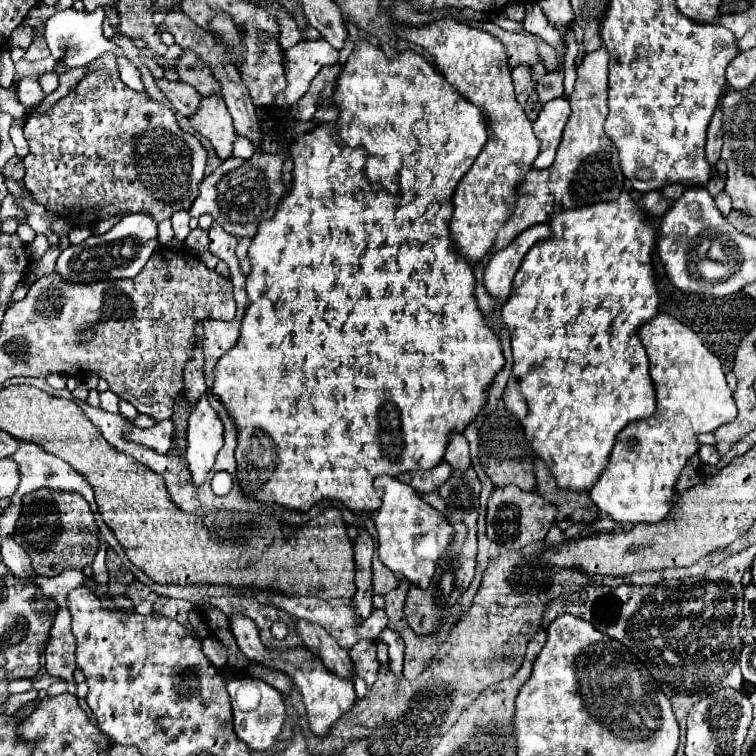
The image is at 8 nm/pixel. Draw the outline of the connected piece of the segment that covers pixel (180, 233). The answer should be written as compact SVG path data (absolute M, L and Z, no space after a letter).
M181 209L177 213L171 215L171 223L173 223L173 231L175 231L175 237L181 237L181 239L187 239L191 227L189 227L189 211Z

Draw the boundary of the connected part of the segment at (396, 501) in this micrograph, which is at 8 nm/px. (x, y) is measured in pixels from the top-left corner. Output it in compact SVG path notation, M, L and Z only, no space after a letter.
M377 477L375 487L383 489L383 505L377 511L375 527L379 533L379 557L381 561L397 575L403 575L413 585L427 589L431 577L435 575L437 563L447 553L453 541L453 527L449 525L447 517L441 515L437 509L431 509L415 489L403 485L395 477Z

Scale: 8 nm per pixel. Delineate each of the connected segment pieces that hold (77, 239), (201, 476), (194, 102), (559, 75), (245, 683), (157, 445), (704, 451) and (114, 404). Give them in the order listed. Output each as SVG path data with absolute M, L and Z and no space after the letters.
M72 227L68 234L68 238L71 245L79 245L79 243L82 243L85 239L90 237L92 235L92 230L90 228L85 227Z
M203 395L195 409L189 415L187 429L187 453L185 461L191 471L191 483L201 487L207 479L207 473L215 465L215 457L223 447L223 425L209 405L207 395Z
M157 79L159 89L169 97L169 101L173 101L173 107L181 113L181 115L193 115L199 109L201 103L201 95L187 83L173 83L167 79Z
M563 71L543 75L537 82L537 97L541 105L555 97L563 97Z
M235 679L227 685L227 691L231 695L231 705L233 705L233 725L235 725L235 735L245 741L253 751L267 751L273 747L277 735L281 733L281 727L285 723L285 701L283 695L271 687L269 683L261 679Z
M159 421L155 427L151 429L139 429L135 425L125 427L123 437L127 441L145 445L157 453L167 453L171 449L171 435L173 435L173 423L167 421Z
M701 445L697 455L701 457L703 463L709 463L709 465L717 465L719 463L719 453L717 453L717 449L713 445Z
M105 391L105 393L99 393L101 397L101 407L109 413L119 413L119 397L111 391Z

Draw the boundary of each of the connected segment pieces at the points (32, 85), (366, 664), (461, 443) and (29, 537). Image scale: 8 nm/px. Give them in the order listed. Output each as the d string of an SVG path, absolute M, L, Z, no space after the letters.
M31 77L23 79L23 81L17 85L17 91L19 91L19 101L21 101L23 105L27 105L27 107L39 105L39 103L43 101L43 97L45 97L45 93L41 91L37 79L31 79Z
M359 641L351 651L349 651L353 663L355 663L355 673L365 679L365 683L371 687L377 681L379 673L379 661L375 655L375 641Z
M453 433L453 435L451 435L445 461L451 465L453 471L457 471L457 469L463 469L463 471L465 471L465 469L471 467L469 443L467 443L467 439L465 439L463 433Z
M41 489L39 493L27 495L13 537L27 549L35 573L41 577L55 577L65 569L85 569L93 565L99 551L97 523L79 493L51 493L51 489Z

